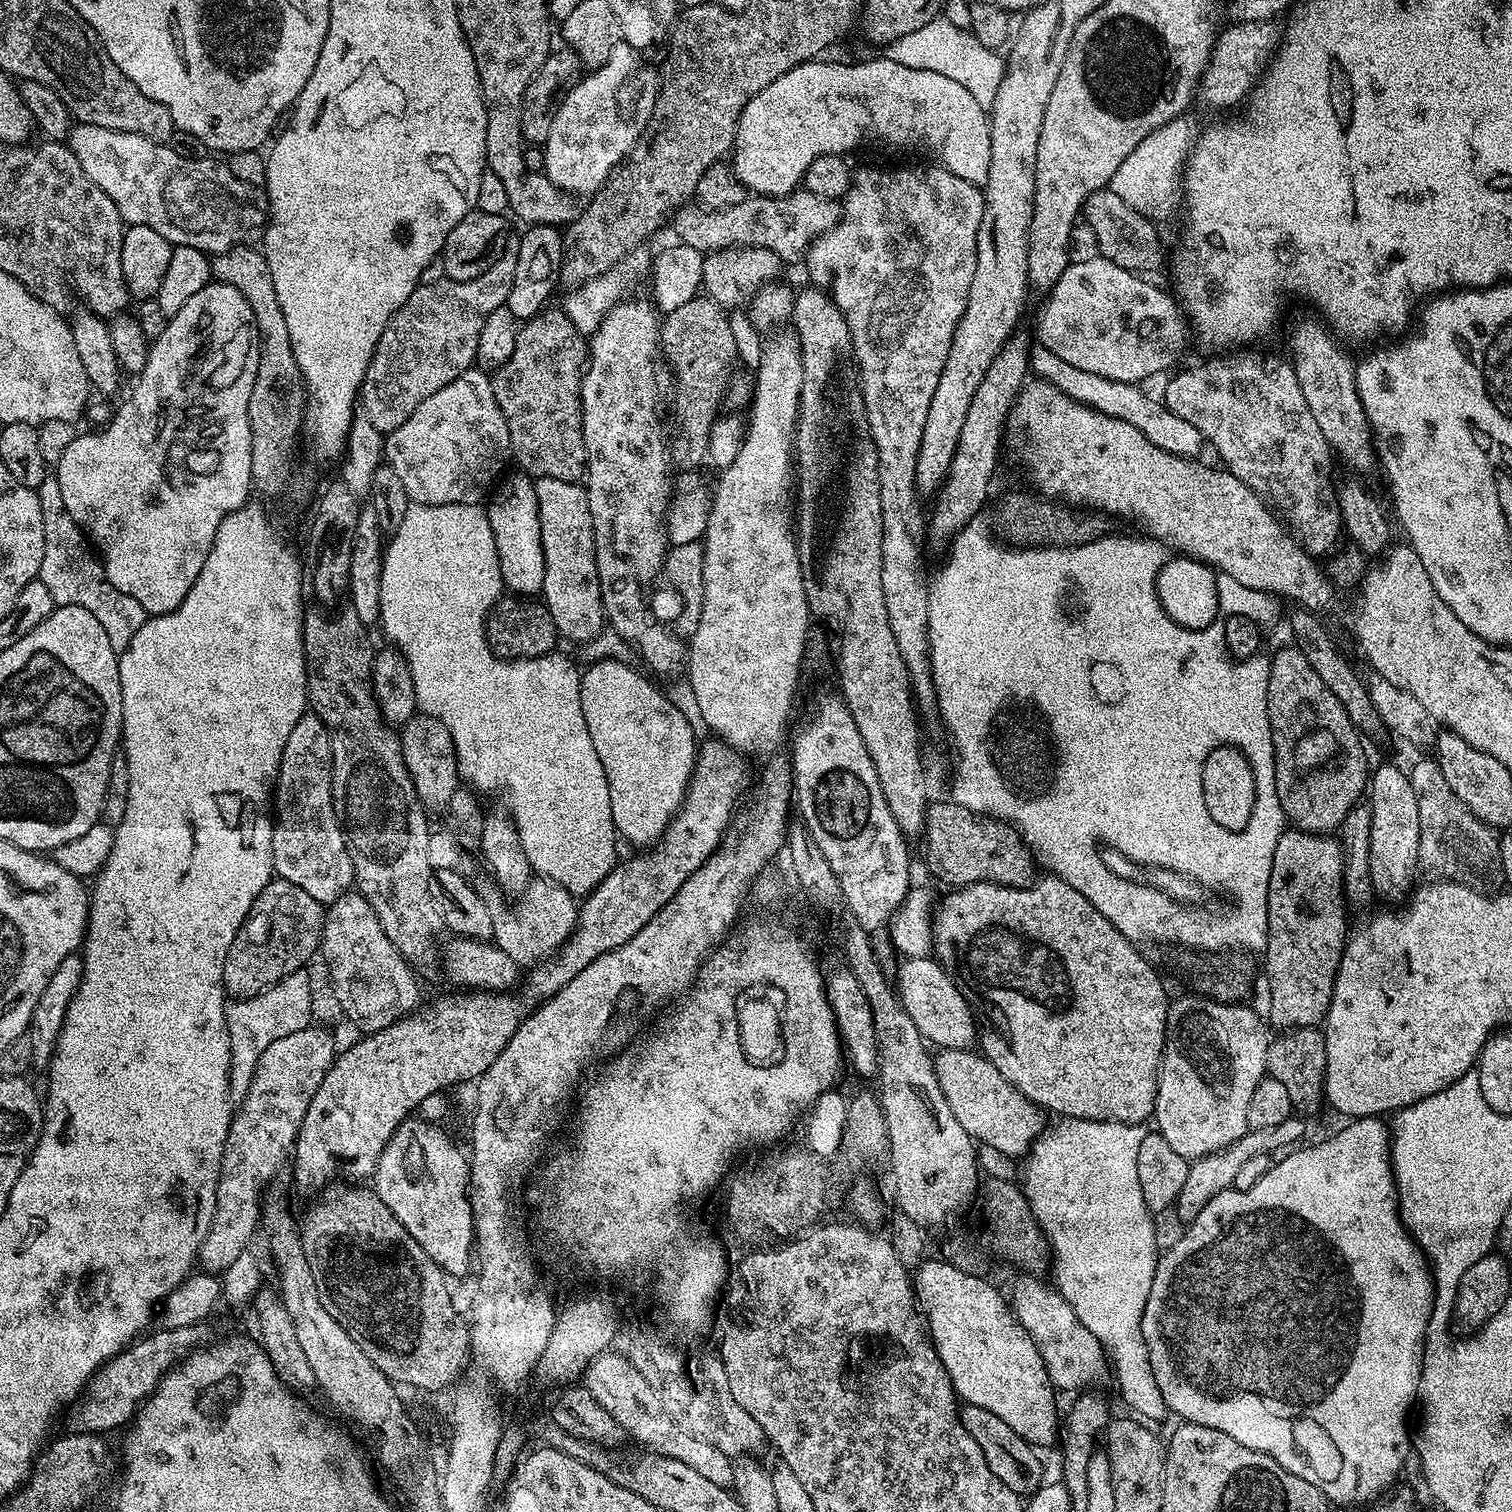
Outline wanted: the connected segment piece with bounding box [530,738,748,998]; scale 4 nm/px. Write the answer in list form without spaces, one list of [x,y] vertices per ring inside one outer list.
[[[719,739],[701,743],[684,804],[662,840],[650,851],[637,853],[638,856],[613,868],[595,891],[585,897],[577,915],[577,927],[555,955],[556,960],[547,961],[546,968],[538,966],[530,972],[530,986],[540,998],[555,995],[602,953],[627,943],[716,852],[731,827],[734,806],[748,784],[748,766],[734,755],[729,745]]]

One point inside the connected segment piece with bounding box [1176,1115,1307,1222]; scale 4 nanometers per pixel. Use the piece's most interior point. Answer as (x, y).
(1209, 1175)

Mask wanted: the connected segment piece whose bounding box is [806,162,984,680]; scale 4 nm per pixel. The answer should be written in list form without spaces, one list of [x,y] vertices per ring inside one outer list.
[[[939,163],[916,164],[913,168],[860,168],[852,172],[852,184],[848,187],[848,193],[842,198],[842,215],[840,221],[812,241],[806,253],[806,265],[808,264],[808,276],[815,287],[826,290],[828,295],[842,310],[842,314],[848,323],[848,329],[852,335],[852,355],[856,361],[856,367],[860,374],[860,389],[864,395],[866,414],[870,422],[872,437],[878,450],[878,486],[882,494],[882,558],[881,558],[881,582],[882,592],[885,595],[886,612],[889,616],[890,629],[893,631],[894,639],[898,644],[898,650],[908,667],[909,678],[926,678],[932,680],[932,657],[928,647],[928,594],[930,591],[929,581],[924,581],[924,540],[926,541],[926,512],[920,509],[918,493],[916,490],[916,467],[918,466],[918,450],[922,442],[922,430],[926,426],[926,414],[930,410],[930,402],[934,398],[934,390],[938,390],[938,380],[942,370],[946,366],[948,351],[952,346],[952,339],[956,333],[958,322],[966,310],[966,298],[970,294],[970,282],[974,282],[974,266],[976,265],[976,243],[978,242],[978,230],[984,213],[984,194],[977,185],[968,180],[958,178],[948,168]]]

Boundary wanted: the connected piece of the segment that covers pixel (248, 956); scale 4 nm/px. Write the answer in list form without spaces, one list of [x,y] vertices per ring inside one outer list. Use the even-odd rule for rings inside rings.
[[[279,878],[269,880],[268,884],[259,894],[256,900],[250,906],[248,916],[244,920],[244,925],[238,930],[238,934],[234,938],[234,942],[230,942],[230,950],[226,954],[226,962],[224,963],[224,990],[232,1000],[249,1000],[258,994],[262,994],[267,988],[272,988],[280,980],[285,980],[286,973],[278,972],[280,968],[272,968],[268,966],[268,960],[256,958],[258,962],[252,962],[252,942],[264,938],[266,932],[266,906],[274,906],[274,902],[282,900],[282,898],[298,898],[298,918],[308,918],[312,916],[314,922],[302,922],[300,928],[300,948],[298,950],[298,958],[306,958],[311,961],[313,957],[321,951],[321,936],[324,928],[325,905],[319,900],[310,898],[310,894],[306,894],[306,890],[302,890],[302,886],[294,886],[294,882],[286,882]],[[262,920],[262,922],[260,922]]]

